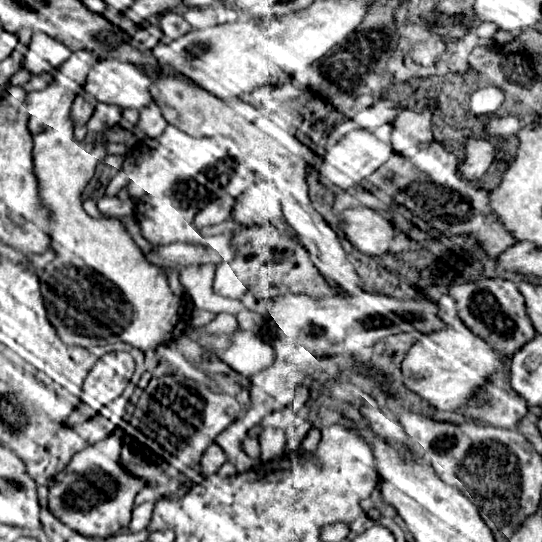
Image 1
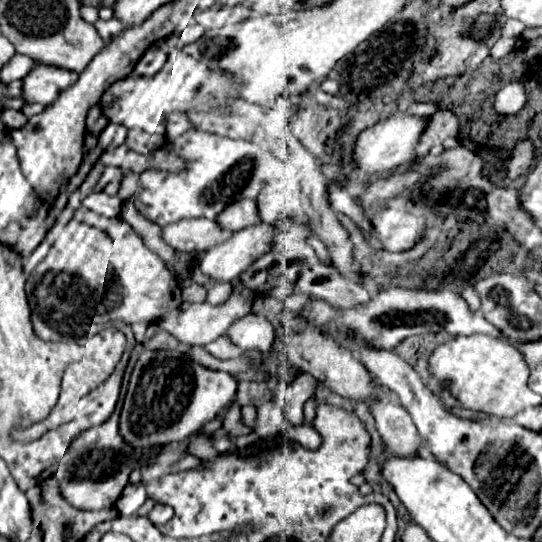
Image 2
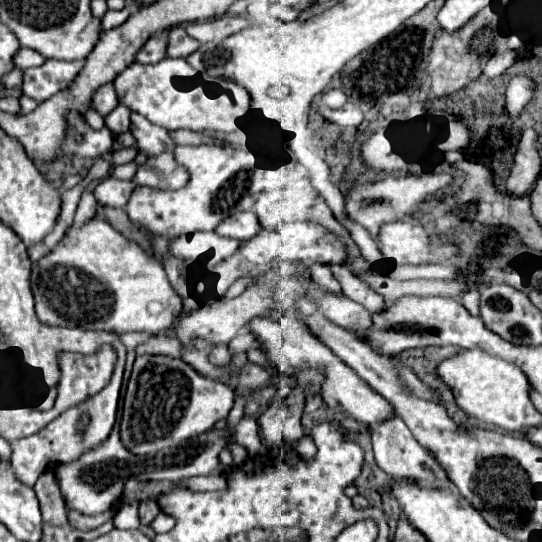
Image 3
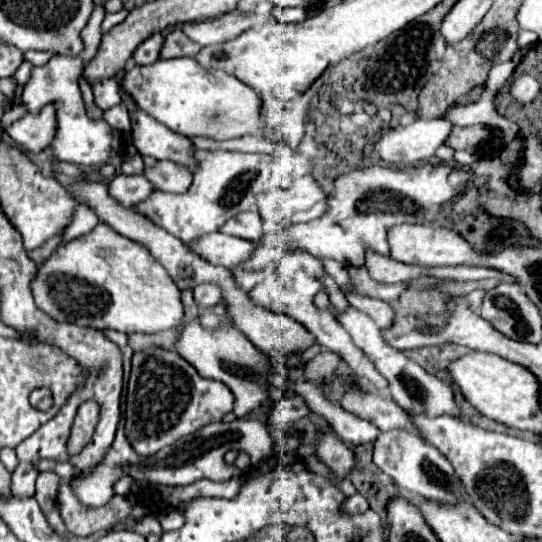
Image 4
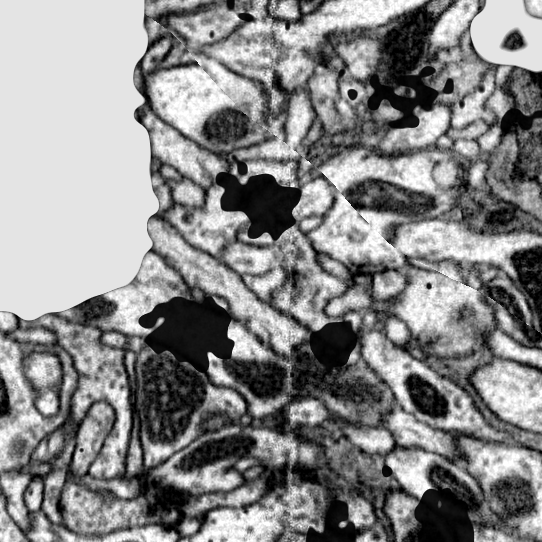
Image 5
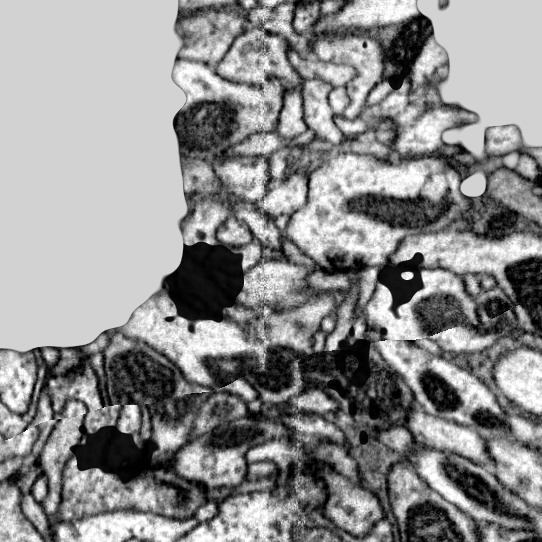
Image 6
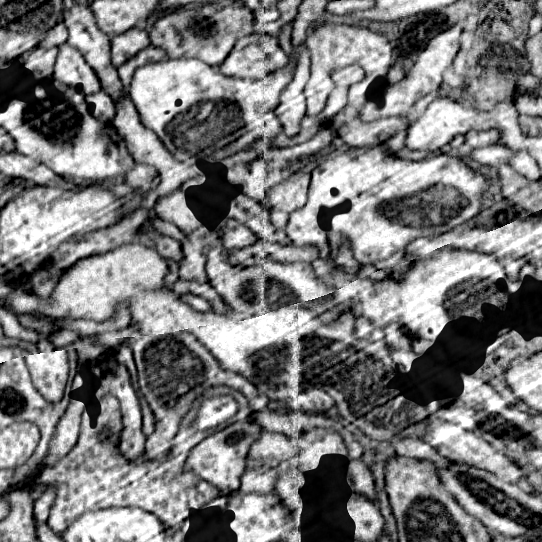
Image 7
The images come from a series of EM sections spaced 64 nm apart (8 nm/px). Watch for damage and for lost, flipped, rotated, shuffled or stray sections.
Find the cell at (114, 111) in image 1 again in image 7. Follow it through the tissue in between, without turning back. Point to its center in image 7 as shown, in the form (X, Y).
(101, 105)

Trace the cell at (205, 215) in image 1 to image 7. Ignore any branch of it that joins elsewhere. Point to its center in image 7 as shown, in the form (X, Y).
(237, 236)

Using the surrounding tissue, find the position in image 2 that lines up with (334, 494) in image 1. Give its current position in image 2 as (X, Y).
(326, 472)

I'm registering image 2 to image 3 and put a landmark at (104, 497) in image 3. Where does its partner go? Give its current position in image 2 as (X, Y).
(109, 486)

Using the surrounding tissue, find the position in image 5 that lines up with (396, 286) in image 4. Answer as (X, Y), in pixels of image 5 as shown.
(405, 292)

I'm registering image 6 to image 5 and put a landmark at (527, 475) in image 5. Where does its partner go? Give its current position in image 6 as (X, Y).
(535, 464)

